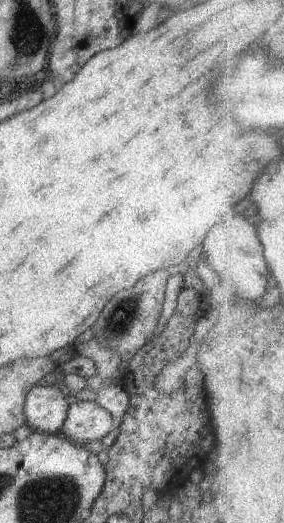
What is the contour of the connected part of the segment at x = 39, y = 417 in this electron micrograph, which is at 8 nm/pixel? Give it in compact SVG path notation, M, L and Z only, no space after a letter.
M35 383L25 396L23 414L25 423L33 431L53 435L59 433L70 405L66 396L54 385Z

